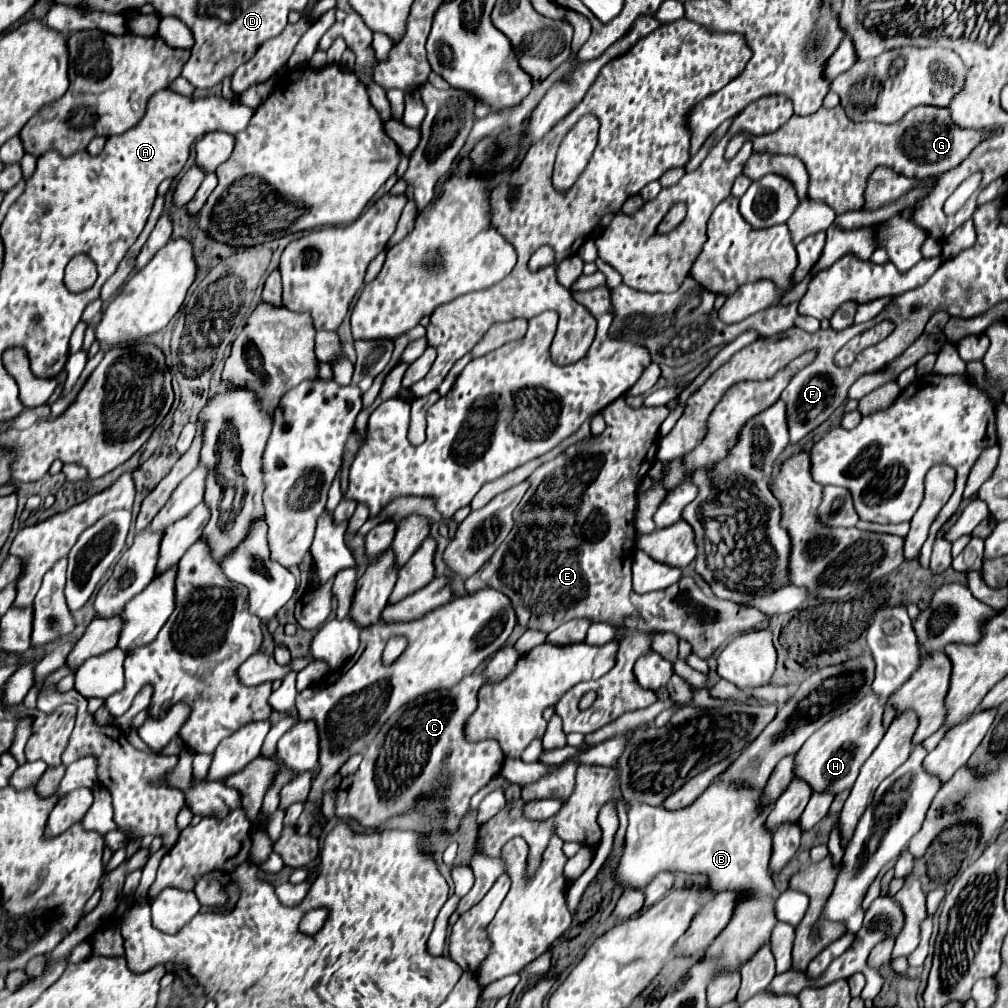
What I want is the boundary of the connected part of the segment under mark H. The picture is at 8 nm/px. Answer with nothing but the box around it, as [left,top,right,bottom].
[795,691,883,793]

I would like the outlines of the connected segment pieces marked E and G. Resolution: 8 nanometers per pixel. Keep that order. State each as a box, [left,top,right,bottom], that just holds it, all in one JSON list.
[[465,397,769,659],[753,105,983,215]]

